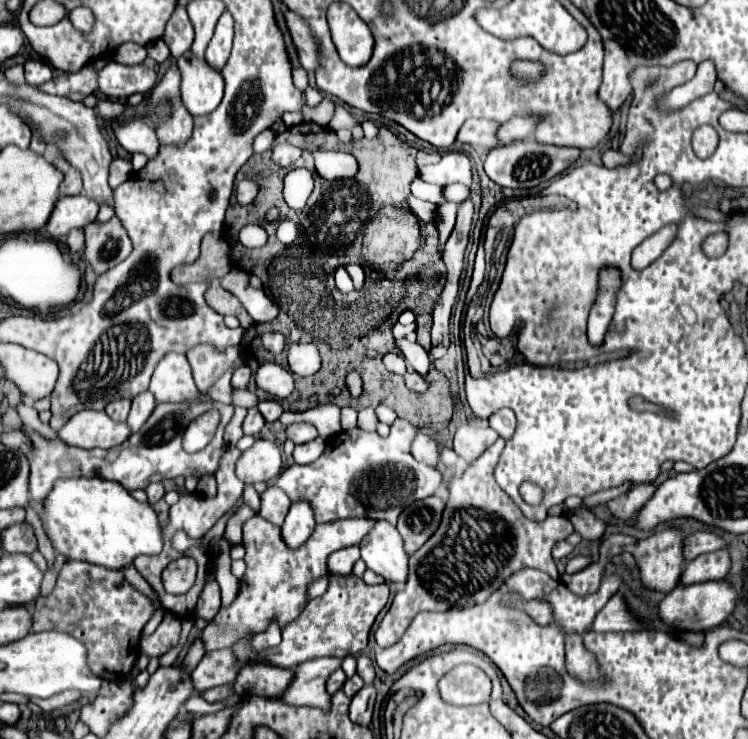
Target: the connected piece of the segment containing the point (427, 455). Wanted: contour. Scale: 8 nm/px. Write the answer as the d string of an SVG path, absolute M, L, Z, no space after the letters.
M418 432L416 438L412 440L412 456L418 462L424 462L428 466L434 466L438 462L438 444L428 434Z

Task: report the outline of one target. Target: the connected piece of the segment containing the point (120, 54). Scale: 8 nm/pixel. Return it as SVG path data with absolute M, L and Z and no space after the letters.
M122 44L114 52L114 60L120 64L142 64L146 60L146 48L138 44Z

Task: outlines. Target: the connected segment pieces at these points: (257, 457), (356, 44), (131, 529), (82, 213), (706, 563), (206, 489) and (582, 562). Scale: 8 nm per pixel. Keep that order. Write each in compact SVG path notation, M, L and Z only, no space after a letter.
M256 440L252 448L242 452L236 474L244 484L270 482L282 472L282 450L276 442Z
M344 2L328 8L328 24L340 58L348 66L364 66L374 50L374 36L366 22Z
M62 478L56 480L54 488L46 496L42 504L44 530L52 540L52 546L58 554L64 554L70 560L84 560L90 564L100 564L106 568L124 568L140 554L158 554L162 550L160 540L160 526L156 512L150 504L142 504L130 496L126 488L118 482L102 480L102 478Z
M84 194L78 196L60 196L56 208L48 220L46 230L58 238L68 234L74 228L84 228L94 222L98 214L98 204Z
M722 548L710 554L700 554L692 562L688 562L682 572L682 582L698 584L708 580L722 580L728 576L728 572L730 572L730 554L728 548Z
M214 476L200 478L196 492L202 492L206 498L214 498L216 496L216 480L214 480Z
M574 556L566 564L566 574L576 574L576 572L584 570L588 564L590 564L590 558L586 558L586 556Z

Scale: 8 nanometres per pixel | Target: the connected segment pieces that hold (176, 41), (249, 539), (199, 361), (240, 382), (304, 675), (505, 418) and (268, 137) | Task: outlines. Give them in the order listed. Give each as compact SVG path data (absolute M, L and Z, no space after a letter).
M182 4L176 6L162 40L168 44L174 58L180 58L186 50L190 50L192 40L194 40L194 28L186 14L186 6L182 6Z
M260 514L246 520L242 524L244 530L244 548L246 548L246 574L240 580L240 592L230 608L220 608L216 618L208 624L208 628L202 632L204 650L222 650L230 648L238 636L244 636L246 632L262 632L268 628L268 624L278 618L280 626L292 622L302 608L306 606L306 588L310 582L324 576L326 560L332 552L356 546L362 542L362 538L372 528L374 520L370 518L350 518L350 520L332 520L326 524L316 524L316 530L306 540L306 544L298 548L290 548L280 534L280 528L270 524L268 520L262 520Z
M198 344L198 348L192 348L186 358L192 366L192 374L196 380L196 386L200 392L206 394L206 390L210 388L210 384L232 366L232 362L240 356L238 346L230 346L230 348L216 348L210 344Z
M242 366L242 368L238 368L238 370L234 372L234 376L232 376L232 386L234 386L236 390L246 390L250 378L252 378L250 368L248 368L248 366Z
M318 658L302 662L296 668L296 674L286 688L286 692L278 698L286 706L316 706L326 710L330 706L330 694L324 684L328 676L340 668L340 658Z
M500 410L494 416L490 416L490 426L504 438L508 440L514 432L514 412L512 410Z
M270 130L260 132L260 134L256 136L256 140L254 140L254 152L264 152L264 150L268 150L270 144L274 142L274 138L276 138L276 136L274 136Z

